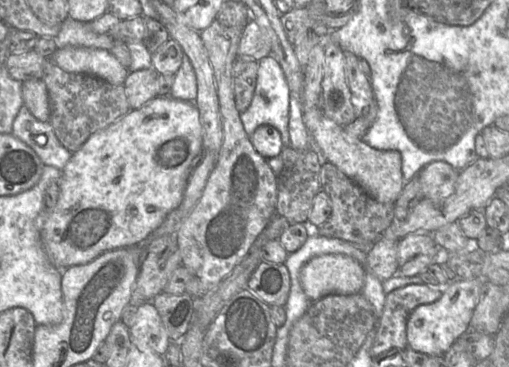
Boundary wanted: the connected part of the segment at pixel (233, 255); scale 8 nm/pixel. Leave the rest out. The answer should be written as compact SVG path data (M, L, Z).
M216 19L200 32L214 71L222 118L223 141L201 198L176 233L182 266L198 277L200 296L214 289L231 273L233 268L245 258L258 236L276 215L277 177L270 169L267 159L262 157L251 144L235 105L232 67L238 58L237 50L243 29L244 27L225 27Z

